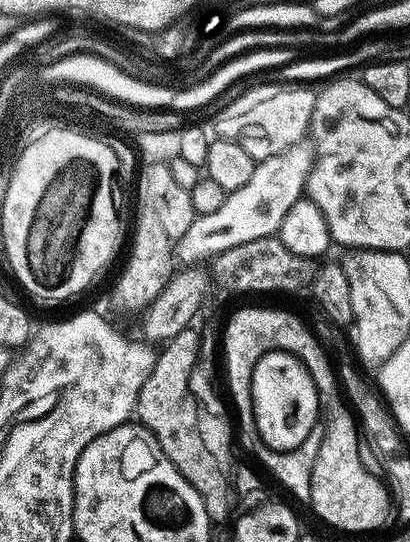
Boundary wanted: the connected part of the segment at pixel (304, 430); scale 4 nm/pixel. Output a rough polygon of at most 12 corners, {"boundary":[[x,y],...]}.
{"boundary":[[298,357],[254,365],[257,433],[293,451],[317,430],[320,398]]}

